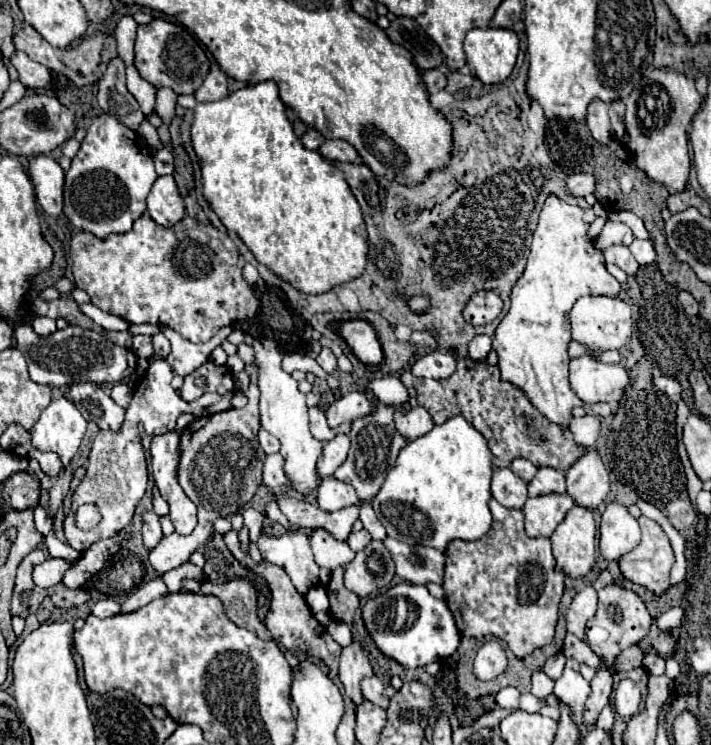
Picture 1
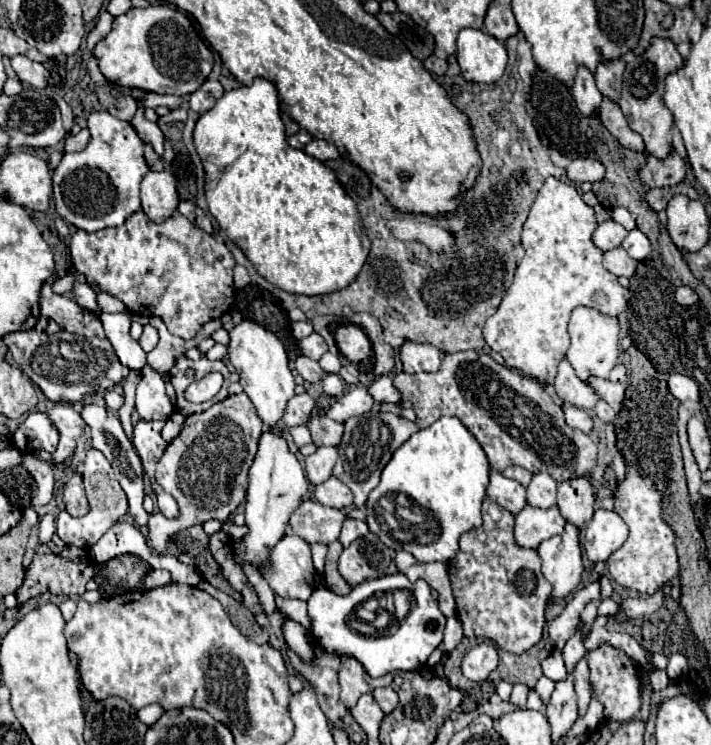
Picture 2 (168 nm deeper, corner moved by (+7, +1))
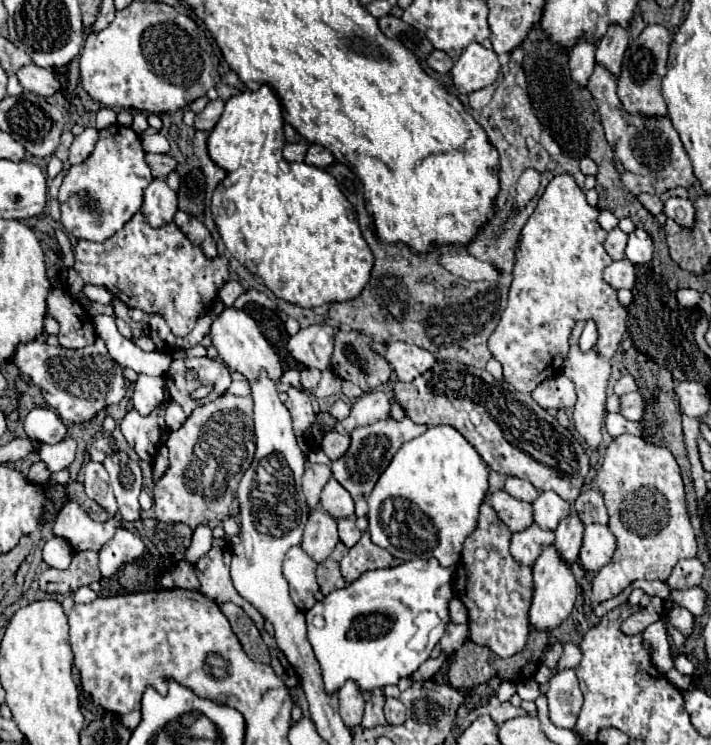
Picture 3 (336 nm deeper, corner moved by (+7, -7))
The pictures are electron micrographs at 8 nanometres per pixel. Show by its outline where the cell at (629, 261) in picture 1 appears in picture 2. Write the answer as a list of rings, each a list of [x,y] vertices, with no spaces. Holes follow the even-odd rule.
[[[616,247],[616,249],[604,253],[604,267],[616,277],[620,277],[620,275],[632,277],[636,271],[636,261],[622,247]]]

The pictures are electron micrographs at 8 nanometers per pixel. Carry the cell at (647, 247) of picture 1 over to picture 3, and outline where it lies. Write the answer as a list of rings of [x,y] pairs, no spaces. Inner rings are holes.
[[[634,229],[628,235],[626,257],[634,265],[640,265],[640,263],[648,263],[652,259],[652,253],[654,253],[654,245],[652,245],[652,239],[648,237],[648,233],[644,229]]]

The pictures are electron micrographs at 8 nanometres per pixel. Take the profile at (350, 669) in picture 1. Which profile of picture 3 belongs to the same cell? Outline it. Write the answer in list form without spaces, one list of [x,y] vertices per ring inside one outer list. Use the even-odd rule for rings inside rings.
[[[346,681],[344,687],[338,689],[340,699],[340,715],[348,727],[360,725],[364,715],[364,697],[360,687],[354,681]]]

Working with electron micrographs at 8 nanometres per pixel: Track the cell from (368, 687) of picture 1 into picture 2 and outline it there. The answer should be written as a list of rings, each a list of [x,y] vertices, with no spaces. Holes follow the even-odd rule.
[[[392,687],[374,689],[372,695],[374,695],[374,699],[378,701],[378,705],[382,707],[384,713],[392,713],[396,709],[396,705],[398,705],[398,695],[396,695],[396,691]]]

